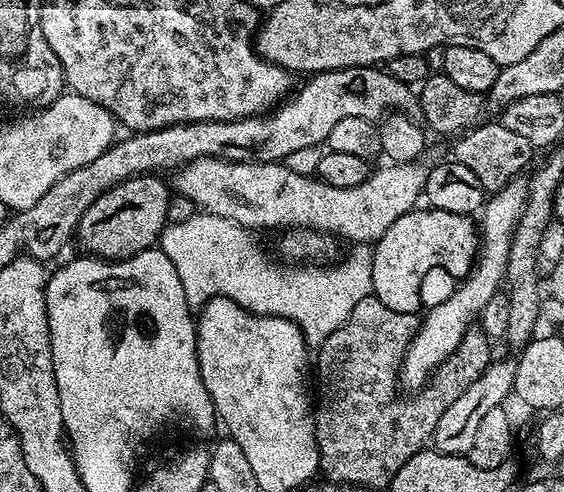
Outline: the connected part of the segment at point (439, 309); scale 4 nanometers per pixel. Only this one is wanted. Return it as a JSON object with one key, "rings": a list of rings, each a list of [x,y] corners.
{"rings":[[[524,175],[516,176],[507,186],[492,193],[481,206],[479,213],[479,247],[477,258],[469,275],[460,281],[461,284],[442,304],[437,304],[418,323],[417,332],[411,338],[407,350],[401,359],[401,375],[399,384],[406,393],[416,394],[429,383],[429,377],[447,357],[452,354],[465,333],[470,331],[469,324],[480,317],[481,311],[491,296],[502,291],[507,270],[507,254],[511,254],[511,238],[515,234],[515,226],[523,214],[523,206],[527,202],[529,181]]]}

